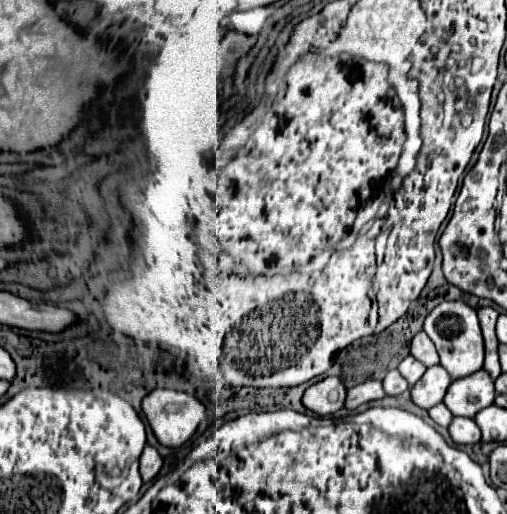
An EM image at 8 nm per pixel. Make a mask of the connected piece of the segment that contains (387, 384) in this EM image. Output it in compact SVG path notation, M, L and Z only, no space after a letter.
M396 369L394 371L388 371L388 375L384 377L382 385L384 385L386 395L400 395L400 393L404 393L410 387L408 381Z

